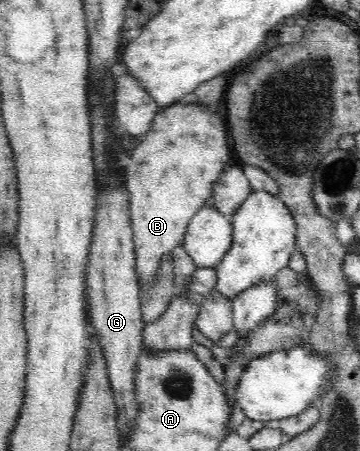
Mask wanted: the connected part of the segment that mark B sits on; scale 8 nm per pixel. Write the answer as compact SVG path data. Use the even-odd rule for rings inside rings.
M176 102L160 108L148 132L141 138L128 159L124 159L124 187L130 194L130 221L136 256L136 273L140 288L155 284L155 274L161 266L161 258L173 248L184 246L187 226L194 214L205 207L213 194L213 186L225 171L231 147L223 110L212 112L200 102L179 105Z

